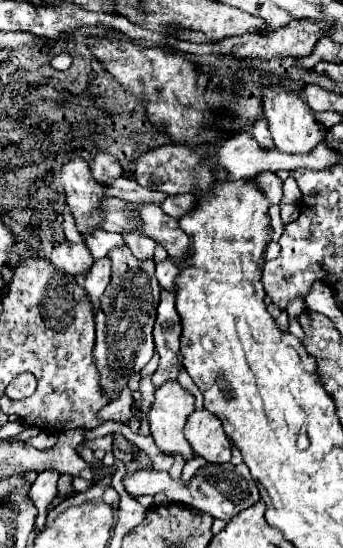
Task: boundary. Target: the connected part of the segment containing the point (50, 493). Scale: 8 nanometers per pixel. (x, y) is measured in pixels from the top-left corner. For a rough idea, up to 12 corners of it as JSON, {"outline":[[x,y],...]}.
{"outline":[[57,470],[39,472],[29,494],[39,510],[35,532],[45,526],[47,506],[57,496]]}

